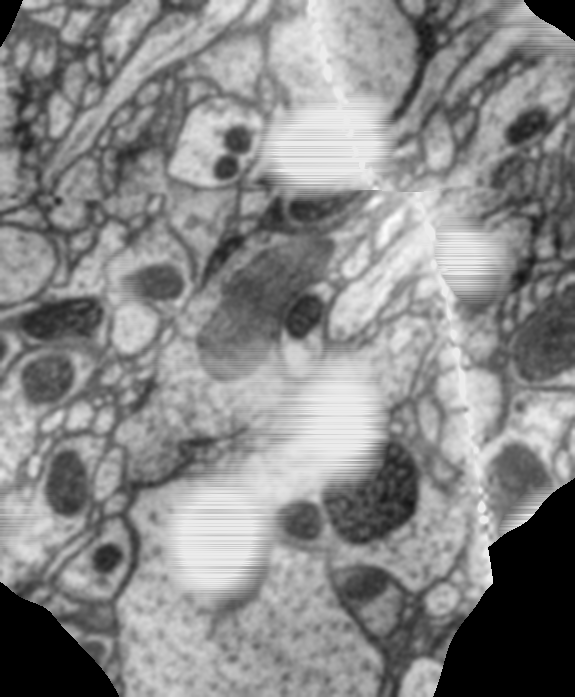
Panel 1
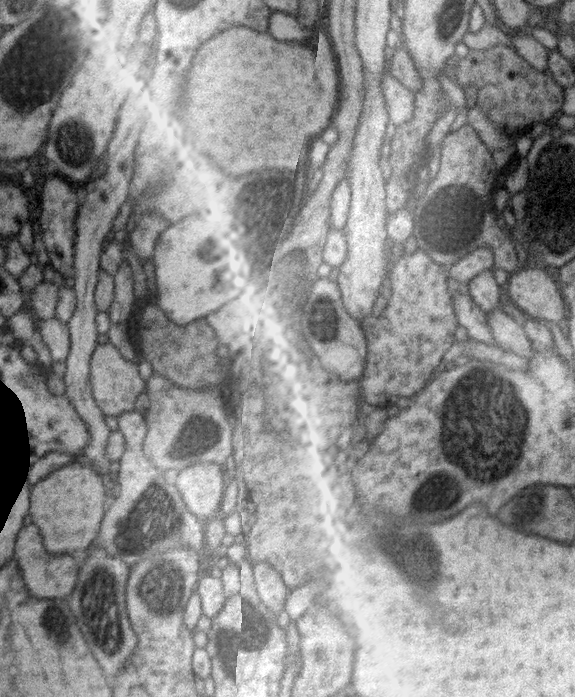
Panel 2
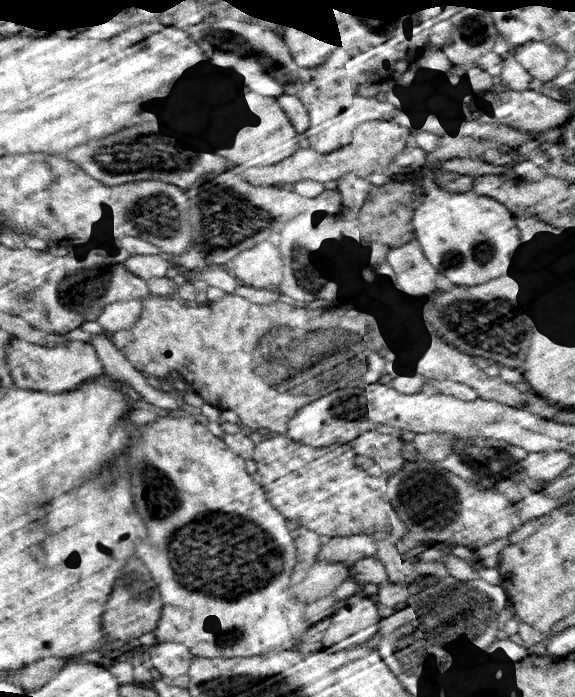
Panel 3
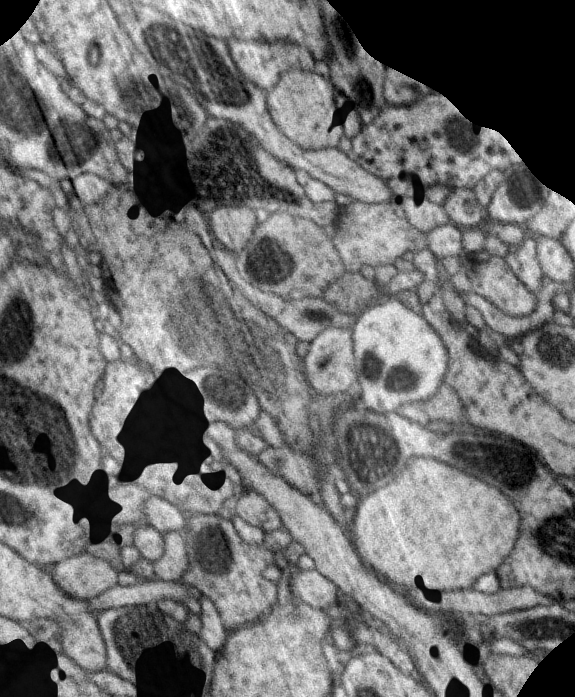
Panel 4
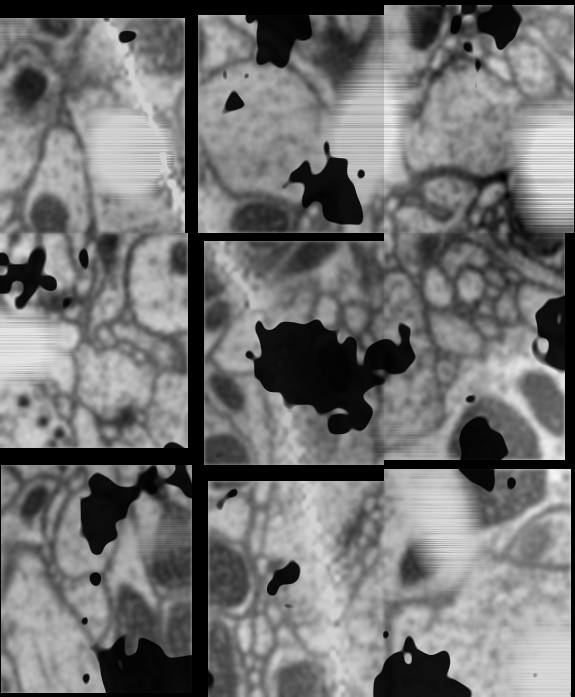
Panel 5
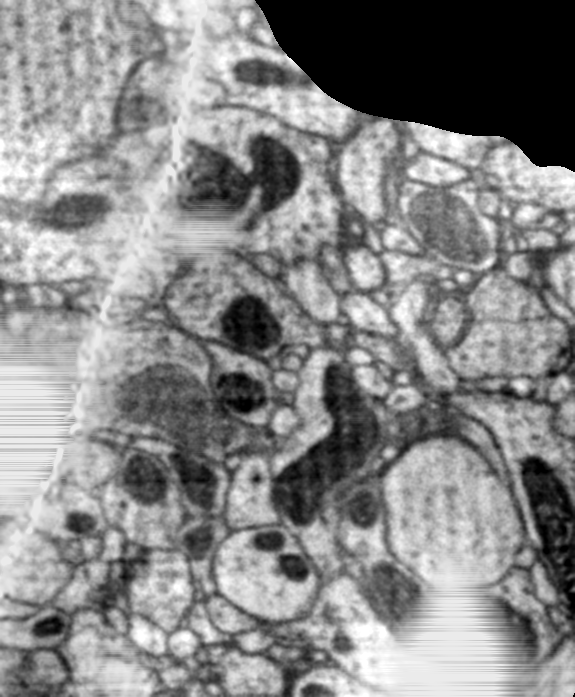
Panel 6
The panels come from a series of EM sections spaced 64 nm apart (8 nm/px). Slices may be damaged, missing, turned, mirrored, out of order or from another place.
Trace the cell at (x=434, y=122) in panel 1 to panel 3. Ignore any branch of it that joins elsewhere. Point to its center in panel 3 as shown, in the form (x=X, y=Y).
(x=545, y=467)

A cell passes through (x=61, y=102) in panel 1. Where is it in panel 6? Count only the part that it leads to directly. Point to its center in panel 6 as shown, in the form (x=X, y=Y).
(x=147, y=637)

